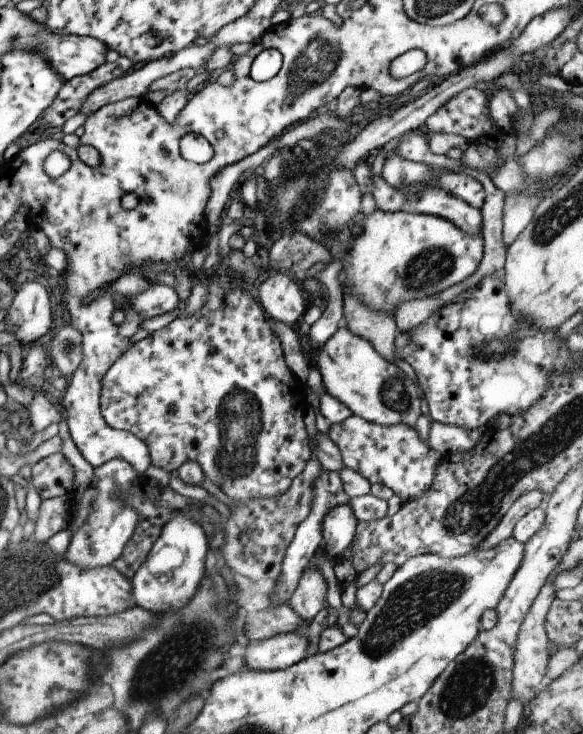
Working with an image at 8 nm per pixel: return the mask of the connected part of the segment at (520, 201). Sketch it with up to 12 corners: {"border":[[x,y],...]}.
{"border":[[505,196],[502,241],[510,248],[528,226],[535,201]]}

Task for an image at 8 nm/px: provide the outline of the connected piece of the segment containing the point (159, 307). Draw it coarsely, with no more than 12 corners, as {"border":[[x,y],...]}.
{"border":[[161,283],[128,296],[130,310],[146,319],[171,312],[176,290]]}

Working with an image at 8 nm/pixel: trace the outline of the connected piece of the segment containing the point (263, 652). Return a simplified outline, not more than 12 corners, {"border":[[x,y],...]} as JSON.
{"border":[[302,634],[272,636],[246,648],[248,670],[284,670],[308,656]]}

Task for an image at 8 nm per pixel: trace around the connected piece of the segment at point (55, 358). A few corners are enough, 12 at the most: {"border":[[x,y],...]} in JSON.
{"border":[[71,324],[54,334],[50,358],[71,377],[84,358],[80,332]]}

